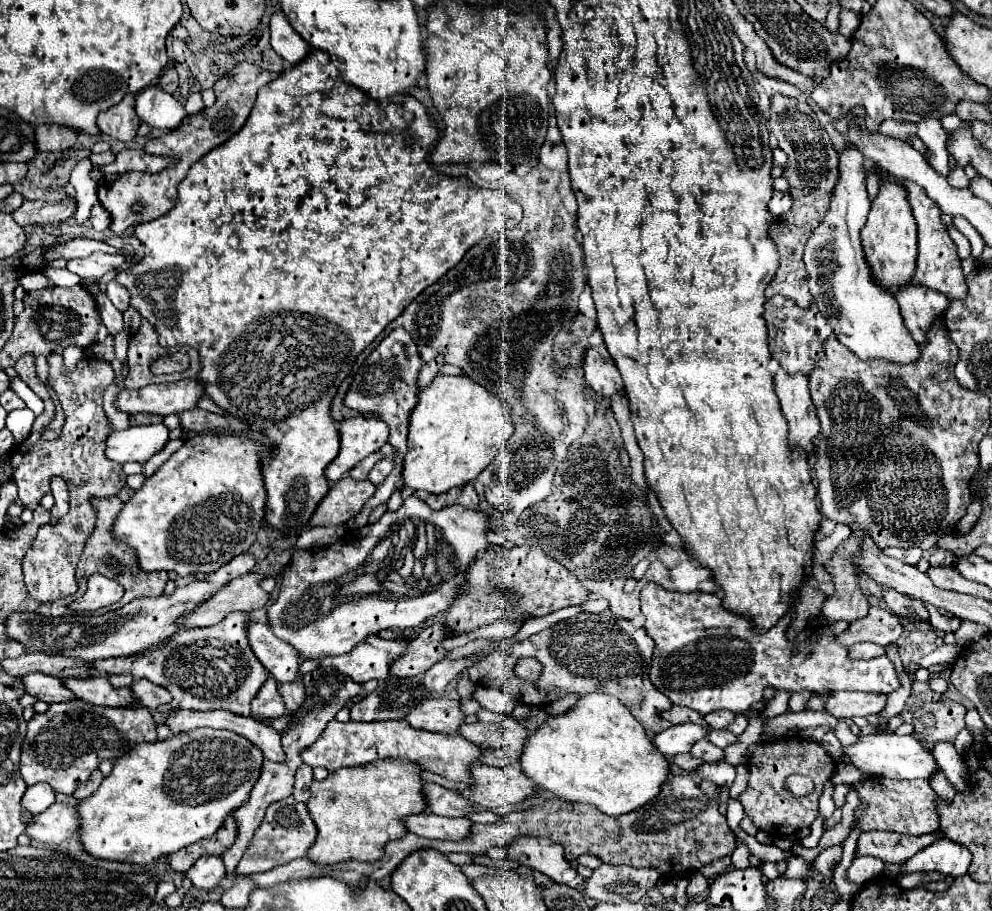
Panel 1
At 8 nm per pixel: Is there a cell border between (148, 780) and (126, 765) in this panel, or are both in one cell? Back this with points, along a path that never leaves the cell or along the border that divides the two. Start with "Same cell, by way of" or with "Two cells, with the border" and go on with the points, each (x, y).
Same cell, by way of (141, 767)

